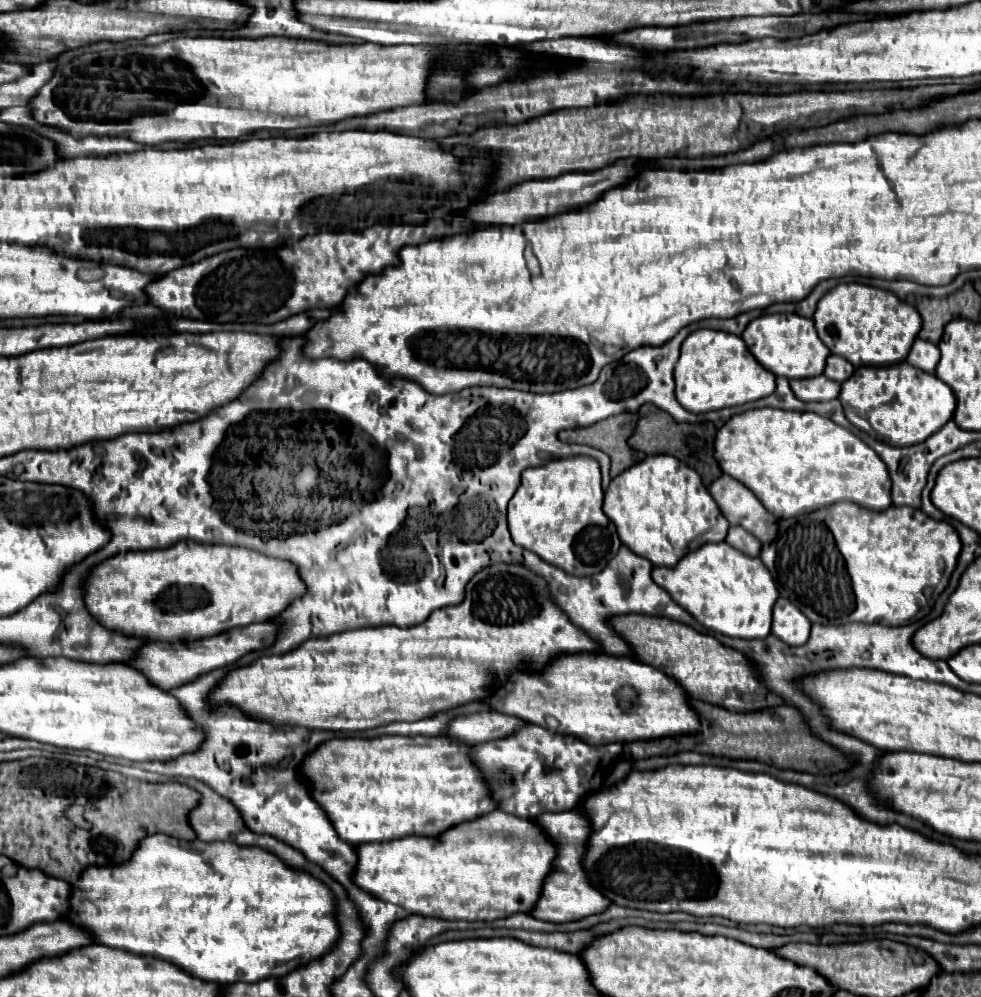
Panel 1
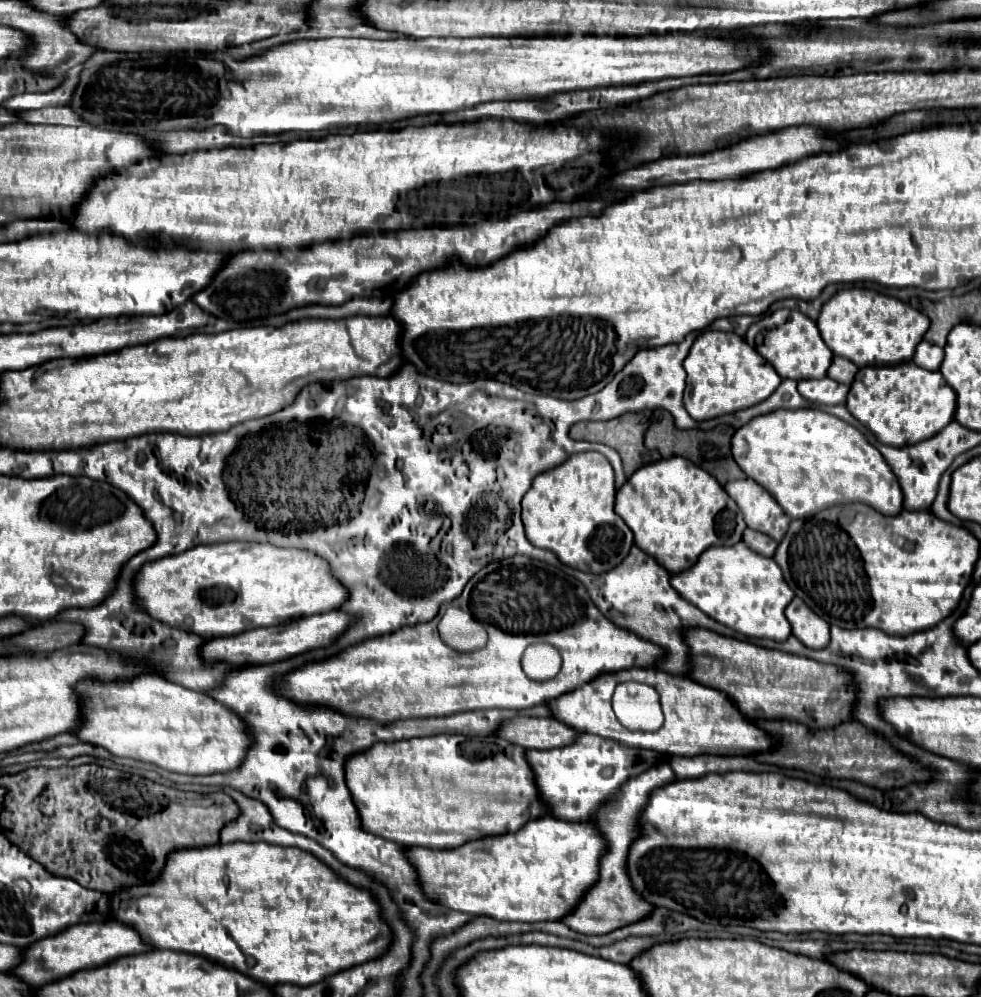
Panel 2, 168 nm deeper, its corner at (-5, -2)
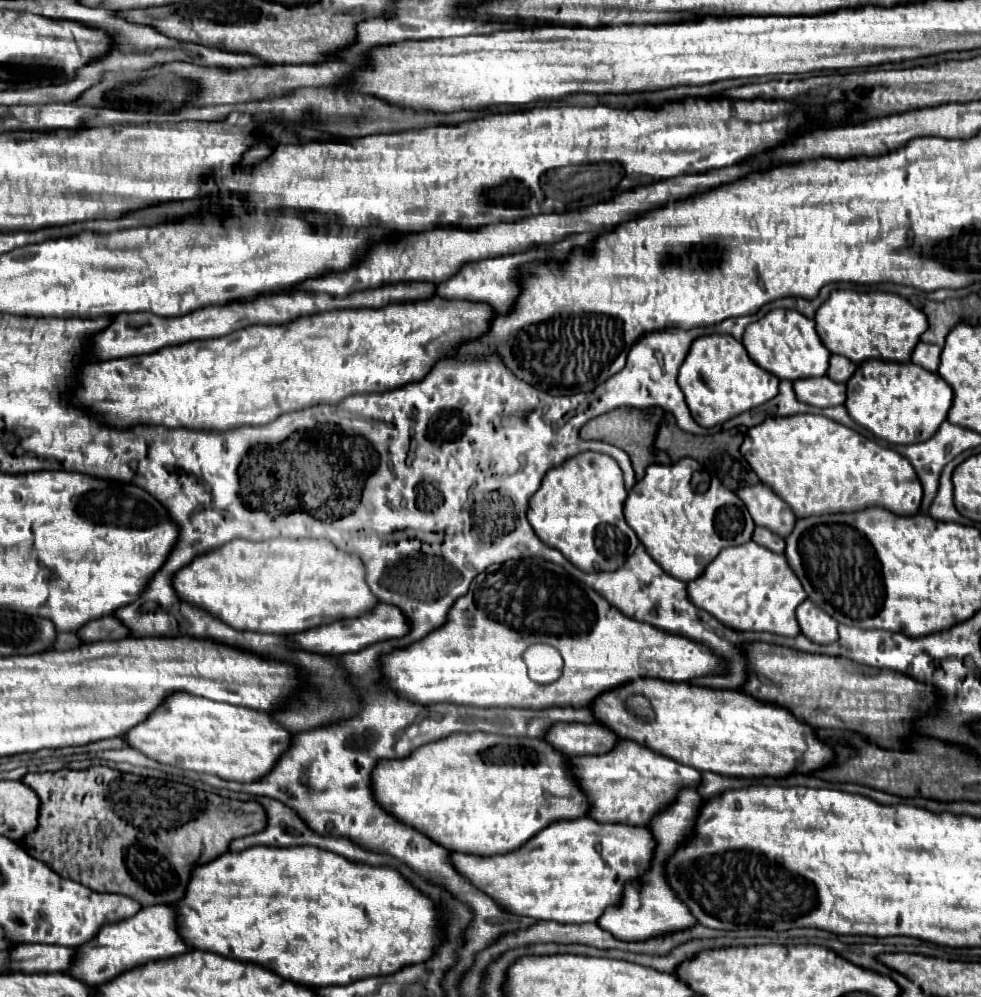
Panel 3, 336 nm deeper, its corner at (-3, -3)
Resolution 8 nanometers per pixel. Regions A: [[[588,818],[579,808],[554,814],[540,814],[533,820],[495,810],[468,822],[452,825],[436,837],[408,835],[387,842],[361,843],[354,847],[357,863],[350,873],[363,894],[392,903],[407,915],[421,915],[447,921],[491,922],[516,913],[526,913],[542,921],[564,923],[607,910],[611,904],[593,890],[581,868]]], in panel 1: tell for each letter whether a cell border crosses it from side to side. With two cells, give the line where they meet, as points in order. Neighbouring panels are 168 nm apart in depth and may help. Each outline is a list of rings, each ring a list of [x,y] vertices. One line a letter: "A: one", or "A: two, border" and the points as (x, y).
A: two, border (533, 819), (554, 845), (554, 855), (548, 874), (543, 879), (539, 894), (529, 913)

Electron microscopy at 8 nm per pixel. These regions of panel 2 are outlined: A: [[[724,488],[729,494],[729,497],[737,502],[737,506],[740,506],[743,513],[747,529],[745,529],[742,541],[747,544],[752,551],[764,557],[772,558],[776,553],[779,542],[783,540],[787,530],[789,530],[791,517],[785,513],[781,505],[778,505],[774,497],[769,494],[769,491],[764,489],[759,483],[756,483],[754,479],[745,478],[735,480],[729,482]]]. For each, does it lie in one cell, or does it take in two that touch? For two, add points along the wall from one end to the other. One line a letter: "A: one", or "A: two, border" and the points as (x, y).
A: two, border (747, 528), (760, 530), (778, 542)

